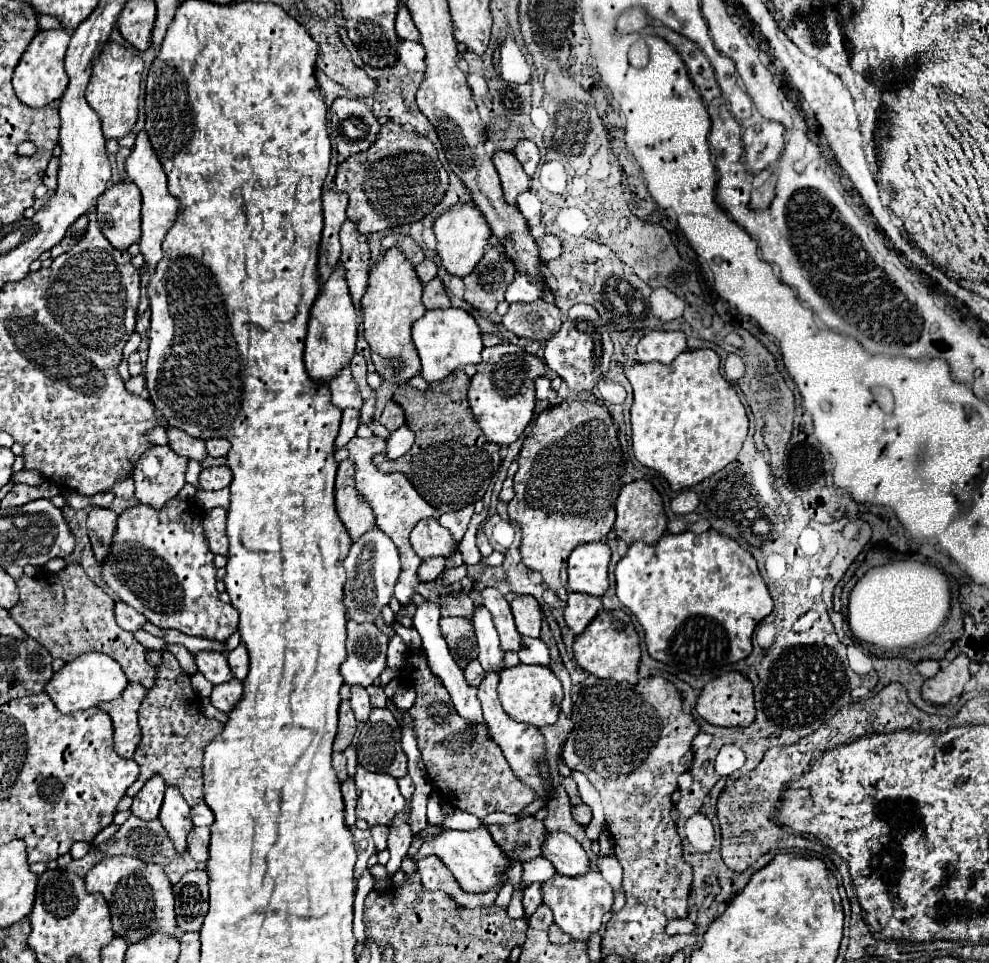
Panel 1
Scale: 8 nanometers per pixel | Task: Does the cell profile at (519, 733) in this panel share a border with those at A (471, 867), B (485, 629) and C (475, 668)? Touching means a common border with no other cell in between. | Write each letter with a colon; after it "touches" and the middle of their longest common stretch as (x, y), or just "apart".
A: apart
B: touches (492, 671)
C: touches (482, 680)

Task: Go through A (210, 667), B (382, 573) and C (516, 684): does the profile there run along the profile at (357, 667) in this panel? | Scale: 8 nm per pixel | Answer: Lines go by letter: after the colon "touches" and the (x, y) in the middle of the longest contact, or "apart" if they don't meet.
A: apart
B: touches (359, 622)
C: apart

